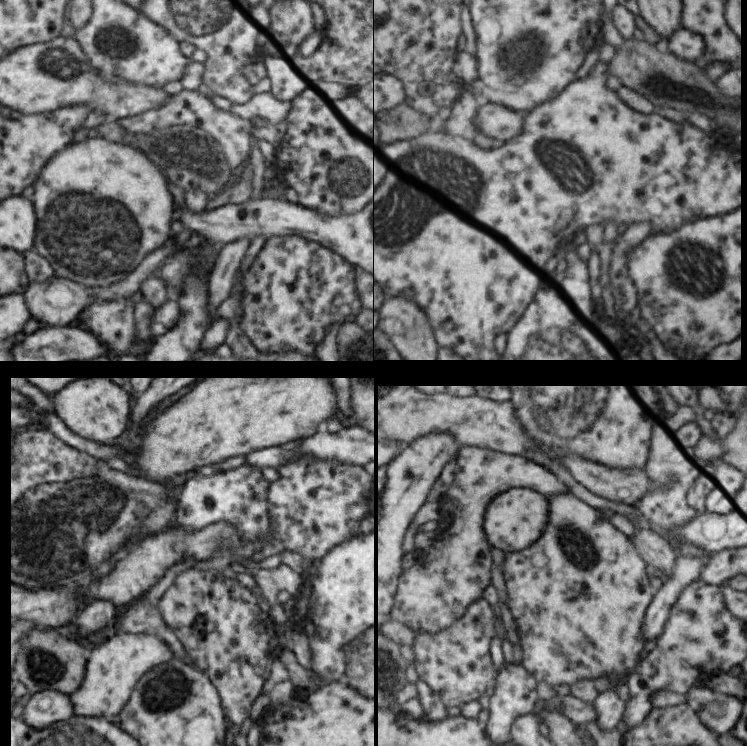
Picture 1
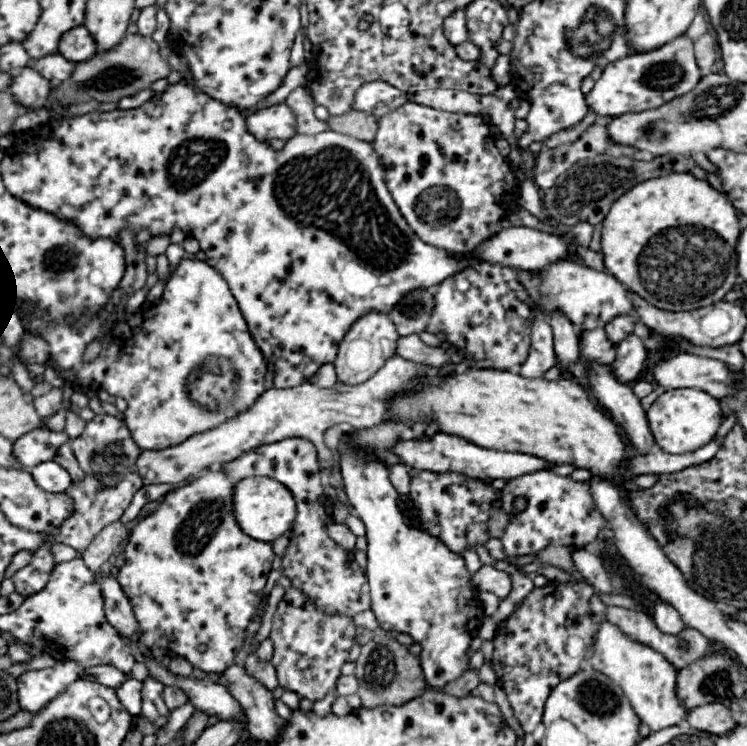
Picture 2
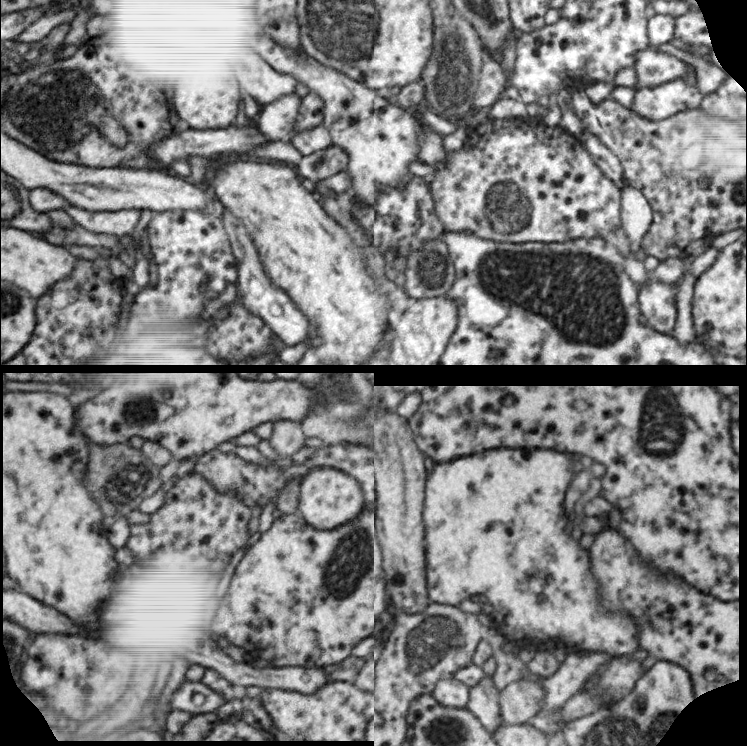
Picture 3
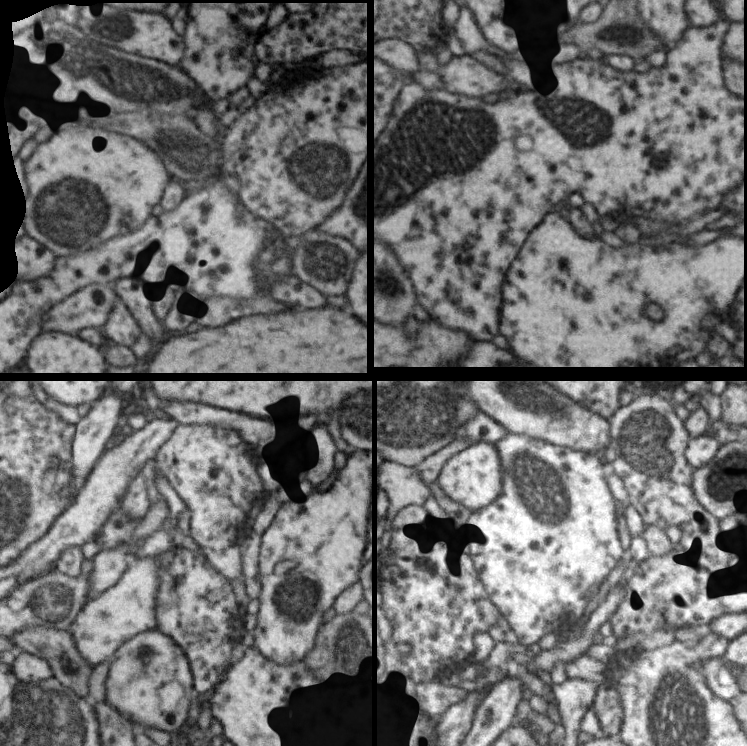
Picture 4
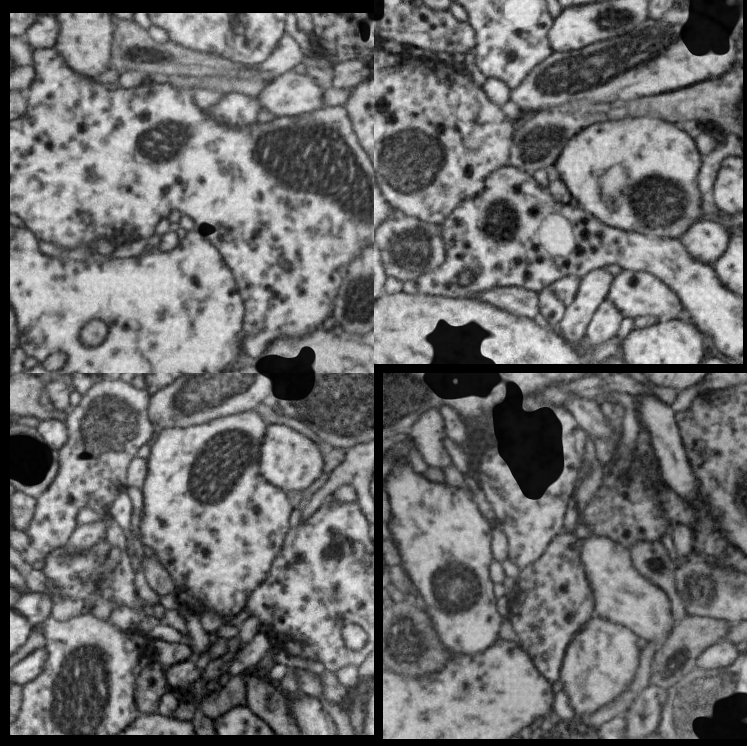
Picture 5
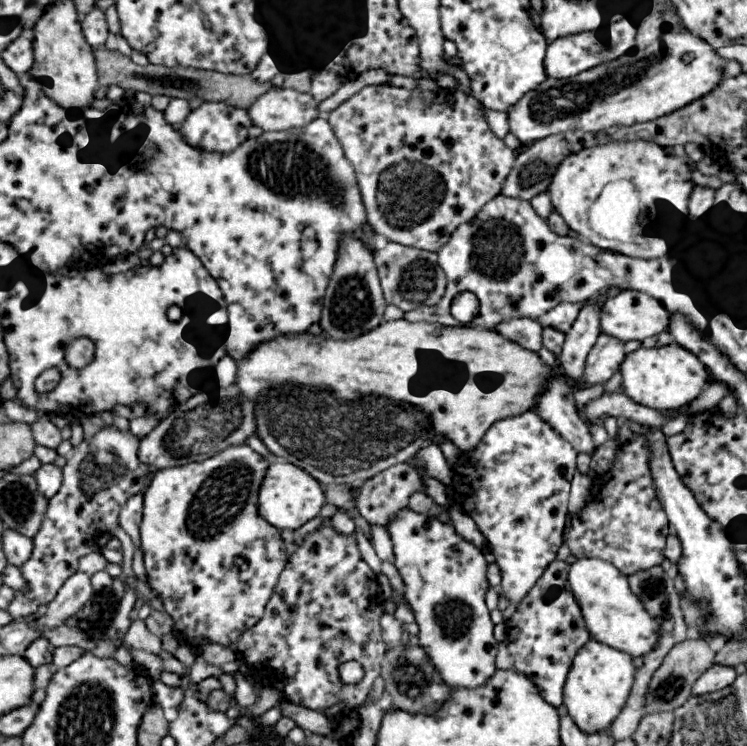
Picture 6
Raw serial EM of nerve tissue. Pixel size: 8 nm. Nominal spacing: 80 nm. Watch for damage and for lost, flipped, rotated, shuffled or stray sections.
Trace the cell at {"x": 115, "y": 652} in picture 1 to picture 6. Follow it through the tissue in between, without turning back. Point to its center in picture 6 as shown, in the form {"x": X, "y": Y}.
{"x": 613, "y": 616}

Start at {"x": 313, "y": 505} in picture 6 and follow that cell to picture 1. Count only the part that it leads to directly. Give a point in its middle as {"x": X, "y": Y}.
{"x": 515, "y": 520}

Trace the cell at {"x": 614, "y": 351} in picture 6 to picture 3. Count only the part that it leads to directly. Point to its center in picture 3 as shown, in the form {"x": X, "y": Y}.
{"x": 275, "y": 121}

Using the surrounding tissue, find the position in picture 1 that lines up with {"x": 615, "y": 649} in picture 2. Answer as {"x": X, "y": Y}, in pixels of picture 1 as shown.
{"x": 153, "y": 641}

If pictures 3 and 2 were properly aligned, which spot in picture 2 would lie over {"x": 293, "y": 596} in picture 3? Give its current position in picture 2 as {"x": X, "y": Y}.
{"x": 202, "y": 586}

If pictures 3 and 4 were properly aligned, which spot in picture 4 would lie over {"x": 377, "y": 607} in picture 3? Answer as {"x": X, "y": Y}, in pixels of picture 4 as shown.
{"x": 585, "y": 471}

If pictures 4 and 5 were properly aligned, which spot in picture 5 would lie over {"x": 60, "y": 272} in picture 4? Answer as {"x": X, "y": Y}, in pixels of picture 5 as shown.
{"x": 674, "y": 260}

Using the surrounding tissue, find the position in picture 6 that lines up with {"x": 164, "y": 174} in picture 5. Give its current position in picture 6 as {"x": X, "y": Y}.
{"x": 150, "y": 192}

